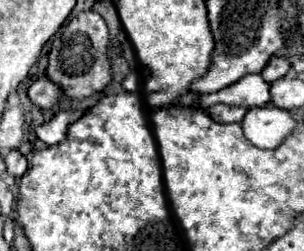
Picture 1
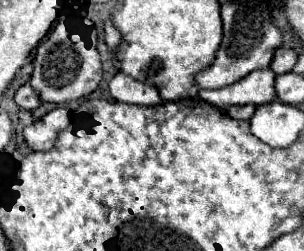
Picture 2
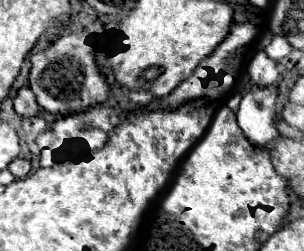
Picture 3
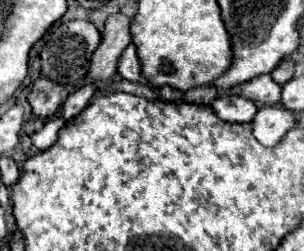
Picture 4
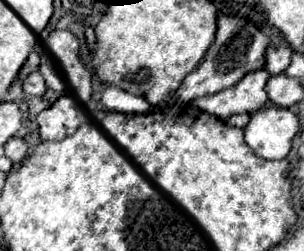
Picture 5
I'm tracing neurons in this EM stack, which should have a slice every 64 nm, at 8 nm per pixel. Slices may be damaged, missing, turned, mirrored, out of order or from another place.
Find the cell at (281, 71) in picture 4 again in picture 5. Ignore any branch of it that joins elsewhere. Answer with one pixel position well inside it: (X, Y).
(279, 58)

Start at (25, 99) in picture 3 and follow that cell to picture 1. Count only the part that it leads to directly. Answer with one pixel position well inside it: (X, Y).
(43, 93)

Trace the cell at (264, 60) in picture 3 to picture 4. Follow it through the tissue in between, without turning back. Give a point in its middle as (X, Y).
(300, 93)

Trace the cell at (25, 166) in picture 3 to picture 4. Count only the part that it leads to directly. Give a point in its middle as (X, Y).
(9, 170)

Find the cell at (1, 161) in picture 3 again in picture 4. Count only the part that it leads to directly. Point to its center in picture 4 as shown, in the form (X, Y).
(5, 133)

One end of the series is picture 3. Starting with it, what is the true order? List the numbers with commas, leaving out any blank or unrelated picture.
3, 5, 2, 1, 4

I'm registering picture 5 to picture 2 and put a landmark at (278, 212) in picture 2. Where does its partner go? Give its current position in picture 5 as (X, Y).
(266, 223)

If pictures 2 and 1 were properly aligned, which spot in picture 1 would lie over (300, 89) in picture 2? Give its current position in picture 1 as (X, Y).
(293, 92)

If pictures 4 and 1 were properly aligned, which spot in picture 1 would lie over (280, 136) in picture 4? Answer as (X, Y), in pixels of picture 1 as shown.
(275, 137)

